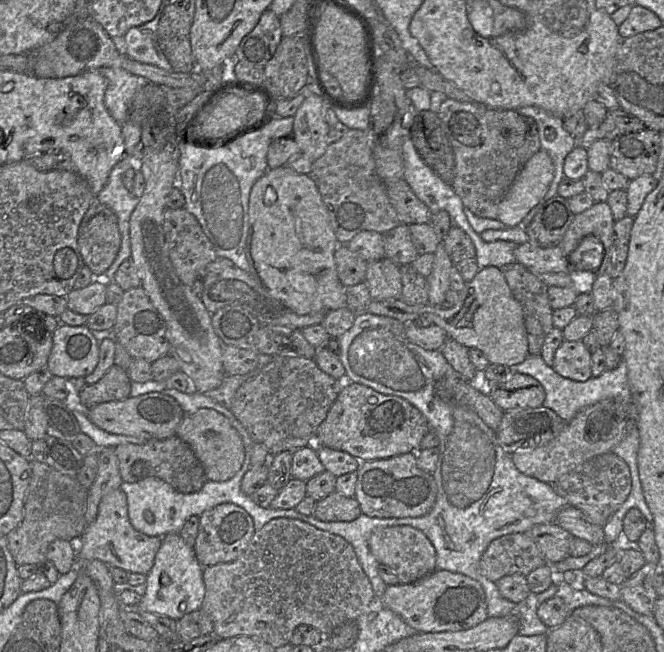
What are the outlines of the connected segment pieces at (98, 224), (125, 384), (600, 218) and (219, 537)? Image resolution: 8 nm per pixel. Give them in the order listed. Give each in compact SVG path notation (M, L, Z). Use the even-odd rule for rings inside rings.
M97 197L84 215L78 231L78 246L94 278L101 278L121 248L122 236L116 214Z
M114 364L99 381L86 385L72 398L78 400L83 408L91 408L130 397L130 386L131 380L126 371Z
M596 202L589 209L574 216L558 246L568 258L585 236L597 237L603 244L604 256L593 273L594 275L606 274L605 269L610 257L614 223L615 220L607 202Z
M223 503L200 515L198 535L193 550L204 568L230 563L245 551L254 533L253 519L245 509L232 503Z

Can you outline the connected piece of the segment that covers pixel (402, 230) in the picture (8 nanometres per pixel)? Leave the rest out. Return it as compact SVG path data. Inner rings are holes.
M400 224L383 235L385 258L397 265L411 265L417 258L414 245L411 240L409 226Z

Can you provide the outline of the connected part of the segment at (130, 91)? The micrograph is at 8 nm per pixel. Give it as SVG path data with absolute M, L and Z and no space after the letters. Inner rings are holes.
M113 67L97 69L107 80L104 103L112 118L119 124L128 120L128 110L137 90L148 80L126 70Z

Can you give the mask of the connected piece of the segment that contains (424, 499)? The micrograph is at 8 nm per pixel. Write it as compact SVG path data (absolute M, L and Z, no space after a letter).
M417 453L361 463L355 498L363 514L376 518L421 517L434 506L437 485L432 474L418 467Z

